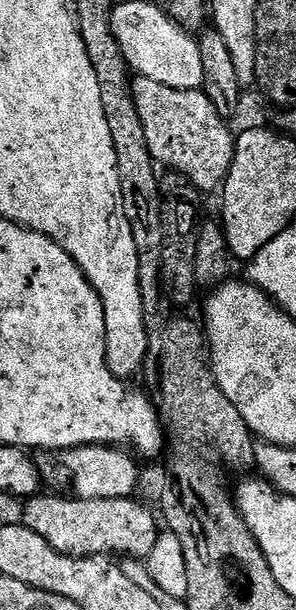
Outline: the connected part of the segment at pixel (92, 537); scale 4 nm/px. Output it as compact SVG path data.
M40 494L26 497L23 506L23 524L33 534L45 538L53 550L66 556L85 558L114 554L119 558L146 558L153 550L161 531L160 521L135 498L105 498L80 500L67 494Z

